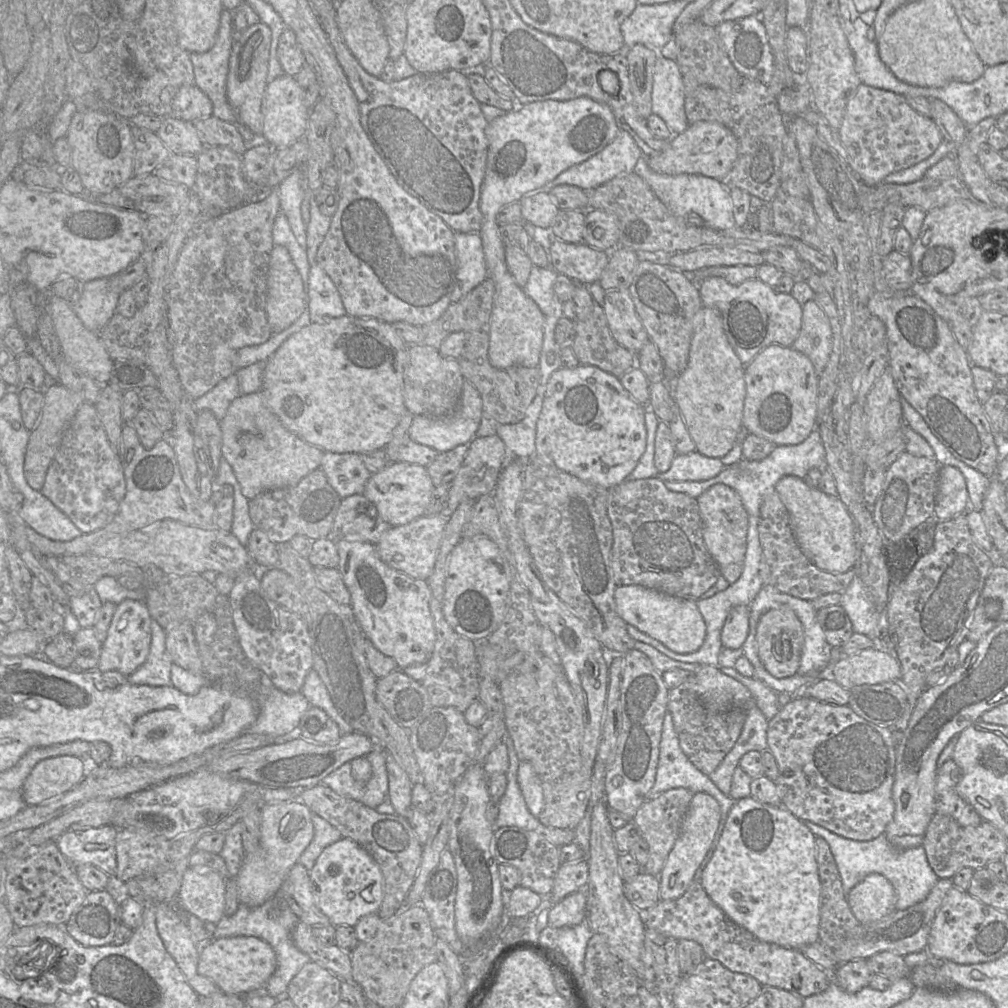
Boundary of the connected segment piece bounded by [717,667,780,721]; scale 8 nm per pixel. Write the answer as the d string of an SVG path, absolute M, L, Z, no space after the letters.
M717 667L728 676L743 684L752 694L757 707L770 721L780 710L779 693L755 677L741 675L734 667Z

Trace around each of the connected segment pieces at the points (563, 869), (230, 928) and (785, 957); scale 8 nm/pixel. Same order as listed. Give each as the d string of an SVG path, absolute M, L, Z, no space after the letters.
M587 859L562 863L555 877L550 895L543 896L542 903L532 914L520 918L526 918L526 922L530 922L534 918L534 915L539 916L539 912L542 910L549 909L568 895L585 888L588 878L589 865Z
M279 889L274 897L257 908L250 908L240 903L234 915L225 915L216 924L213 939L249 936L267 942L275 952L277 965L275 972L265 985L265 990L268 995L277 1000L286 995L290 981L306 963L310 962L309 956L301 952L292 940L292 932L299 921L299 918L290 910L284 899L281 898Z
M700 880L693 881L686 892L673 900L659 900L653 907L643 912L646 928L654 929L676 940L689 939L699 943L707 957L719 961L732 972L747 974L755 978L762 986L772 986L792 992L803 999L825 991L832 982L830 973L818 967L801 950L781 947L759 940L751 932L730 920L711 900Z

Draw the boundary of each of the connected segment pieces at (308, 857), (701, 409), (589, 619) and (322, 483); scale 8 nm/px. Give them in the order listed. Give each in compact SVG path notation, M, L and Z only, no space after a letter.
M311 812L311 821L314 827L314 836L308 847L299 858L300 864L310 871L322 851L329 845L342 838L341 833L329 822L316 813Z
M703 306L695 315L693 326L694 333L690 345L688 364L675 380L674 399L696 445L696 451L710 458L722 458L736 444L742 425L746 396L745 365L729 343L723 331L722 317L716 309Z
M536 455L529 457L532 461L523 468L524 492L520 501L519 523L537 570L546 585L585 623L606 651L625 655L634 649L634 639L628 634L615 603L617 585L611 567L613 529L607 513L609 490L547 465Z
M318 468L292 487L262 492L249 500L249 516L255 528L262 530L275 543L288 543L295 535L311 540L331 537L331 529L341 498Z

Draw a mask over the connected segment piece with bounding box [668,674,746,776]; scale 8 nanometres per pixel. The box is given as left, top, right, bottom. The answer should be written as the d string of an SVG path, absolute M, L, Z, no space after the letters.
M693 674L677 688L669 689L668 711L672 715L682 751L697 769L708 776L717 769L733 748L746 721L746 712L740 709L722 713L706 709L698 697Z

